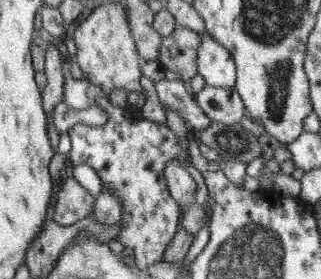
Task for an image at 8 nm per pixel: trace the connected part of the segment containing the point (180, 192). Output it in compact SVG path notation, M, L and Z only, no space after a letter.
M178 158L167 161L164 175L171 196L178 202L182 211L190 209L196 199L196 183Z

